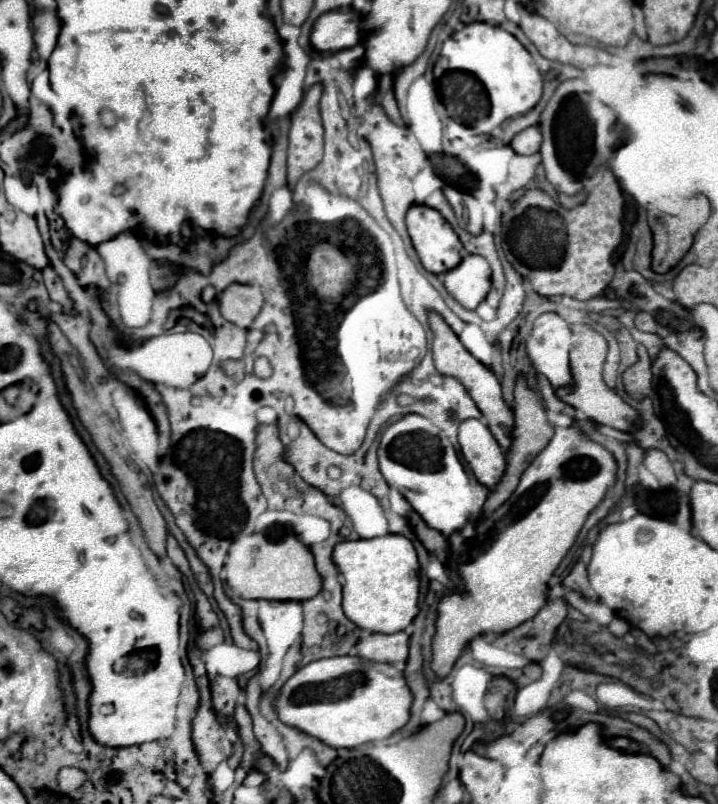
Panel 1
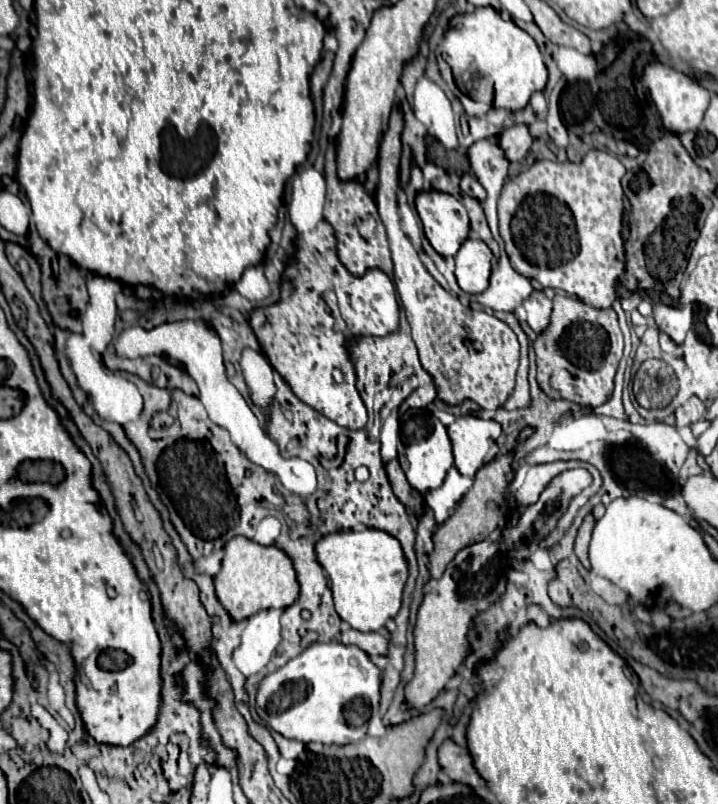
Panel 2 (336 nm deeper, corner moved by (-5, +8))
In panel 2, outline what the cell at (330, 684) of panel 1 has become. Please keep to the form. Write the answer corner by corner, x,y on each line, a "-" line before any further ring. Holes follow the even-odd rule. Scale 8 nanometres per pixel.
338,641
330,643
312,643
306,647
296,659
290,659
278,671
266,675
260,683
256,697
258,715
278,733
288,739
298,739
304,743
336,743
346,745
350,741
360,739
360,727
368,723
372,711
380,707
380,687
382,687
382,671
368,653
364,653
356,645
344,645

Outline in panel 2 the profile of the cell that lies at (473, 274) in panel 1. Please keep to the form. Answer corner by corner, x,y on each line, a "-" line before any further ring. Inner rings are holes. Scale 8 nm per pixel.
466,239
456,255
456,279
462,291
478,295
488,287
492,269
492,251
480,239

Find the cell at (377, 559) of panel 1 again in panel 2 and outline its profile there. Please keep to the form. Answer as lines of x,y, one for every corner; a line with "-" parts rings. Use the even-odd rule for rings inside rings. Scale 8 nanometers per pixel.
380,529
338,531
316,543
318,561
328,573
336,613
358,631
380,631
402,607
402,593
408,581
408,559
396,537

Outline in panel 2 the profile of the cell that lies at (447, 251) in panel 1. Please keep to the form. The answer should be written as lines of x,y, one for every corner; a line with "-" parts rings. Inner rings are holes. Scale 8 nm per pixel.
422,191
416,197
416,211
430,245
442,257
454,257
470,233
466,207
452,195

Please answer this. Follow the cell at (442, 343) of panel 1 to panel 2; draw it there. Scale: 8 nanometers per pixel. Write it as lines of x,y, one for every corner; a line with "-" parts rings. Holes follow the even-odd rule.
394,109
390,127
384,135
378,157
378,187
376,205
382,223
386,225
392,261
394,283
398,287
402,305
406,309
408,323
412,327
412,339
418,347
424,369
434,377
438,397
448,405
458,405
466,399
476,401
488,415
498,411
514,391
519,366
520,346
514,331
494,315
462,307
458,297
450,295
422,265
414,245
406,237
398,217
396,183
400,163
400,133
402,111
-
456,385
456,387
452,387

